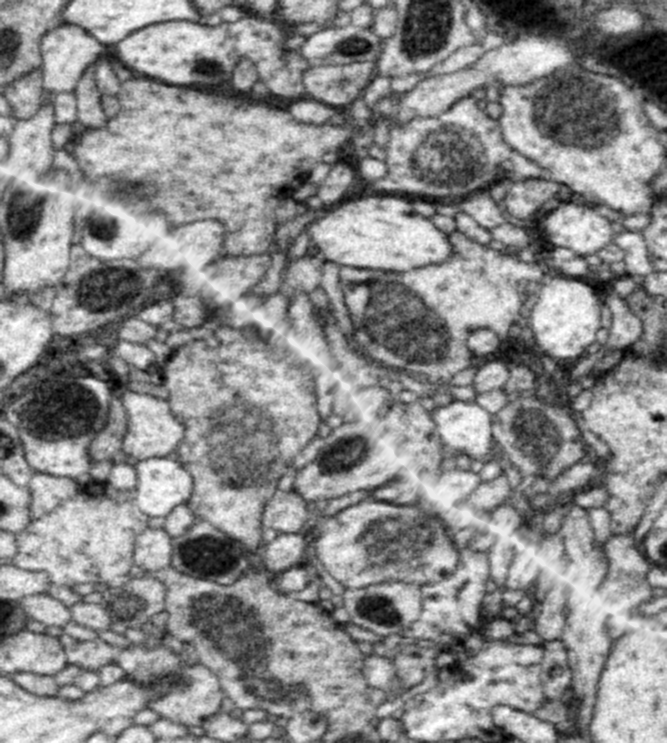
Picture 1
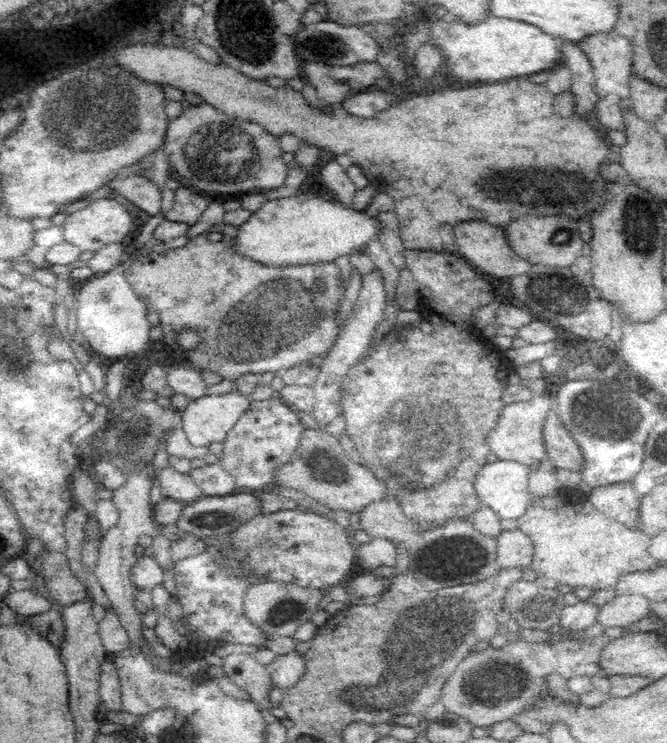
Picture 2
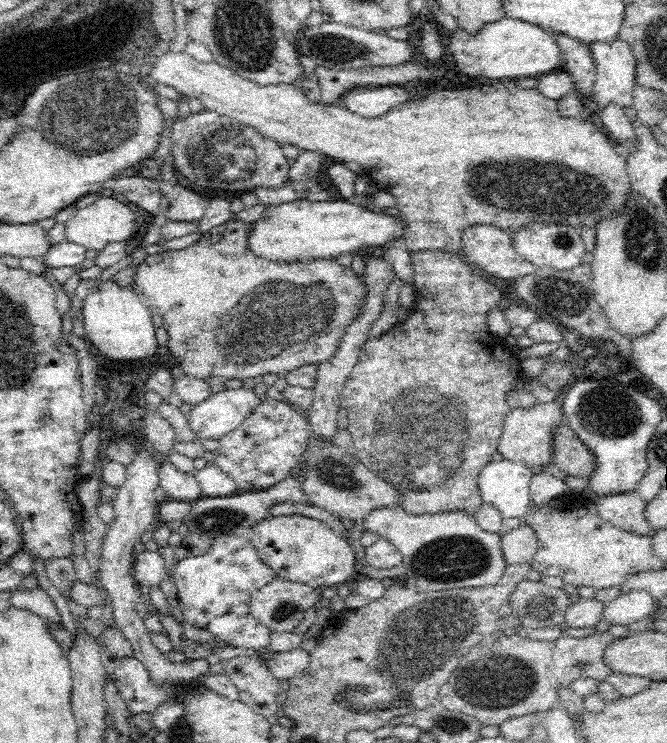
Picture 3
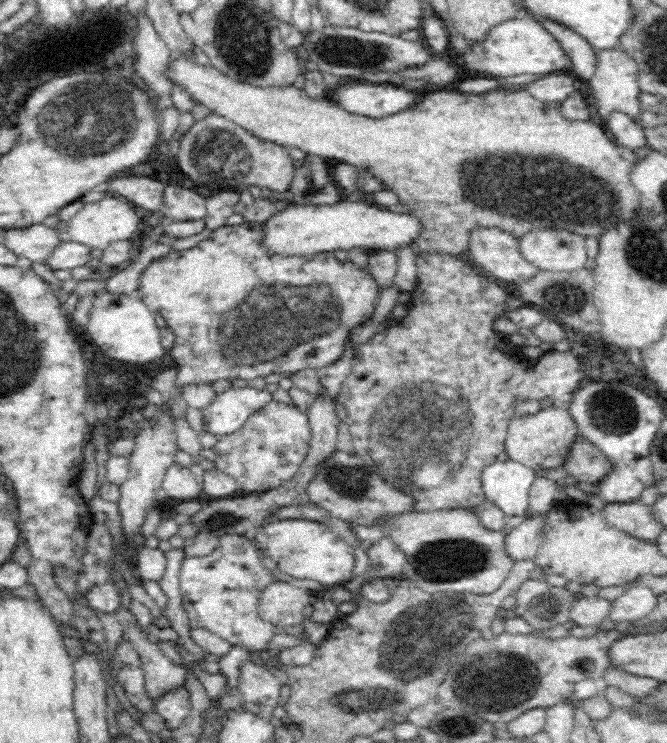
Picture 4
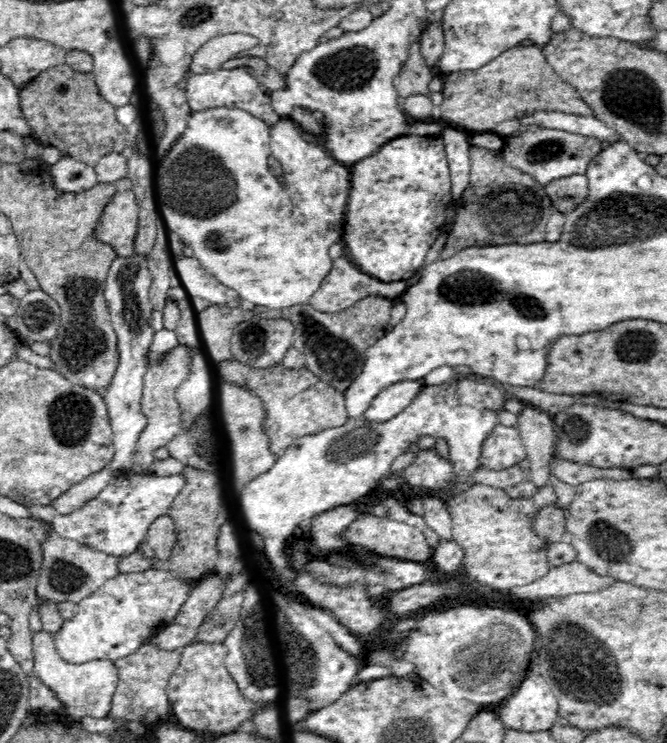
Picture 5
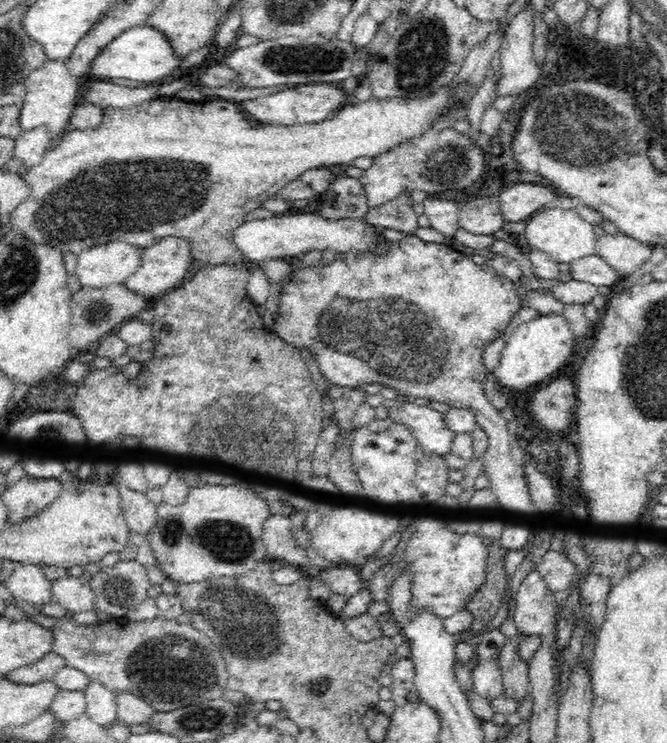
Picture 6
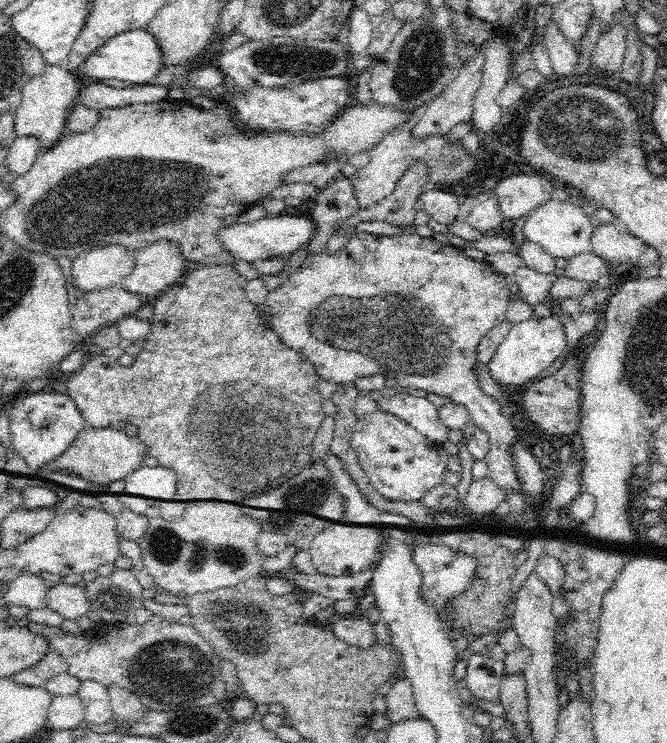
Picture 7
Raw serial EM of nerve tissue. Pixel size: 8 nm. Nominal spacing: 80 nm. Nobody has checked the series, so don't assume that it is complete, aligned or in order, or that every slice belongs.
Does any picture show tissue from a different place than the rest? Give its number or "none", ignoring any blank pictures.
5

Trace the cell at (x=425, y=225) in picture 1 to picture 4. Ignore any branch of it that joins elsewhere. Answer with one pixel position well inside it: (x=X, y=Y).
(x=301, y=230)

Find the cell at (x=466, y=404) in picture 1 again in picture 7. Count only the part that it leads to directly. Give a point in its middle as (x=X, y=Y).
(x=424, y=417)

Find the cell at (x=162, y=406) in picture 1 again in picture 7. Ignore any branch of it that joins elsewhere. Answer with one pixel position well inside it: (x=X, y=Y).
(x=102, y=455)

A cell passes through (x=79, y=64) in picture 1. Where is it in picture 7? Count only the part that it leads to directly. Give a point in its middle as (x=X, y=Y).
(x=45, y=100)

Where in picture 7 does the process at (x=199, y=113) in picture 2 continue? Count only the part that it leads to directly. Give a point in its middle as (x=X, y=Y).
(x=444, y=163)

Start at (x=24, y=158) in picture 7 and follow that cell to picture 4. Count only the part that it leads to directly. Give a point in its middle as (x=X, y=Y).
(x=629, y=135)

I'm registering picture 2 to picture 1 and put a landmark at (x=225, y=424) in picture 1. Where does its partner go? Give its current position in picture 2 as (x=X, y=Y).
(x=436, y=427)

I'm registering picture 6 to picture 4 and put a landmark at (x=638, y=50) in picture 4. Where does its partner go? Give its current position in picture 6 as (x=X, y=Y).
(x=28, y=55)

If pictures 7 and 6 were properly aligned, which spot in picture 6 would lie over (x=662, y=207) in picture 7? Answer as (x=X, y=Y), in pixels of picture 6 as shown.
(x=662, y=210)

